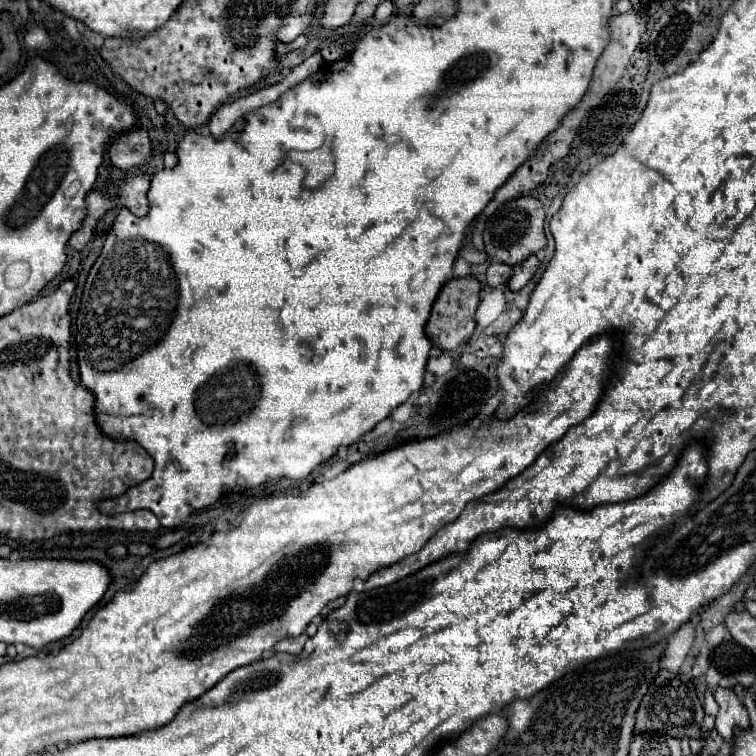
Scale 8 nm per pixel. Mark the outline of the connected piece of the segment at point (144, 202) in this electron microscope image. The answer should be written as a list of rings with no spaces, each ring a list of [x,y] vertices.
[[[135,175],[135,177],[127,179],[127,183],[119,187],[121,207],[128,208],[138,217],[144,217],[149,211],[147,189],[149,189],[149,177],[147,175]]]

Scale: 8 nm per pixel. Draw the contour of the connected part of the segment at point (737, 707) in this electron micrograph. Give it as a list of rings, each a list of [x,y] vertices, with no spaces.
[[[717,689],[715,701],[719,703],[715,729],[725,741],[731,743],[735,739],[735,729],[741,729],[741,731],[749,729],[747,709],[731,689]]]

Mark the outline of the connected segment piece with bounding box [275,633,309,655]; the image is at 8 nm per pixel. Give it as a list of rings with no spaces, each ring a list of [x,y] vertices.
[[[303,633],[299,637],[293,637],[293,639],[285,639],[281,641],[279,645],[275,645],[275,651],[283,651],[283,653],[291,653],[291,655],[299,655],[303,651],[303,645],[307,643],[309,635]]]

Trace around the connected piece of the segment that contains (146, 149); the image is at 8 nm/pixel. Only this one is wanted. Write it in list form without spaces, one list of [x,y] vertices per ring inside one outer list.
[[[133,129],[121,135],[109,147],[111,163],[123,171],[145,165],[153,157],[153,143],[145,129]]]

